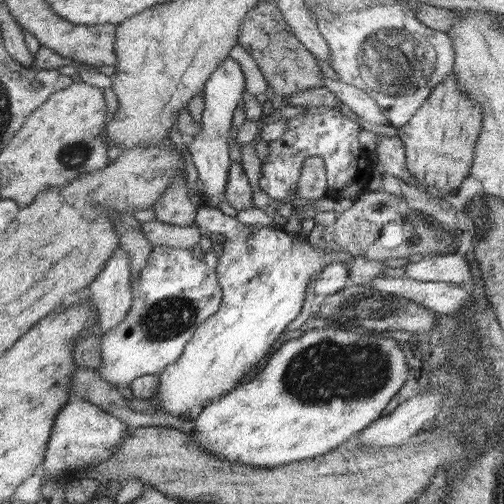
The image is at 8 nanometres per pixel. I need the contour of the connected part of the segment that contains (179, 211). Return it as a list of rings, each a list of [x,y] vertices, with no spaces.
[[[174,177],[171,187],[153,204],[156,220],[160,222],[188,226],[195,224],[197,207],[190,202],[186,177]]]

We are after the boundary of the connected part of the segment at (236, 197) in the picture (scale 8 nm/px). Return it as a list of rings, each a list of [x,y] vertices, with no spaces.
[[[232,161],[228,172],[224,189],[224,201],[229,202],[237,211],[243,214],[247,208],[254,207],[252,188],[248,184],[248,177],[246,177],[240,161]]]

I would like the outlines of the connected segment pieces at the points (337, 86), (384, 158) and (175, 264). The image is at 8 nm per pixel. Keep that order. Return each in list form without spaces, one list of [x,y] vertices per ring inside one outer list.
[[[324,75],[324,82],[321,86],[331,90],[340,100],[339,102],[346,104],[358,117],[378,125],[388,124],[387,118],[376,101],[372,100],[369,94],[366,94],[363,90],[338,80],[332,80],[328,75]]]
[[[378,135],[376,149],[371,151],[376,151],[379,164],[385,166],[384,174],[392,174],[410,186],[417,186],[406,168],[405,146],[398,136]]]
[[[155,246],[148,257],[148,264],[140,271],[136,280],[131,280],[132,306],[126,318],[111,331],[106,331],[100,342],[102,361],[95,372],[102,380],[115,384],[123,390],[142,375],[158,375],[182,356],[183,349],[192,338],[194,331],[206,322],[222,302],[222,288],[219,286],[218,274],[202,259],[194,258],[189,250],[172,246]]]

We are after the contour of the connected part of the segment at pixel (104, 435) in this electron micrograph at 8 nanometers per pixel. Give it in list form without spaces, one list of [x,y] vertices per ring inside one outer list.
[[[70,394],[68,402],[58,411],[54,418],[52,433],[48,439],[46,452],[38,472],[41,473],[41,484],[48,479],[62,475],[64,471],[76,470],[104,462],[118,447],[127,435],[130,427],[120,419],[108,414],[96,404],[88,402],[75,394]]]

